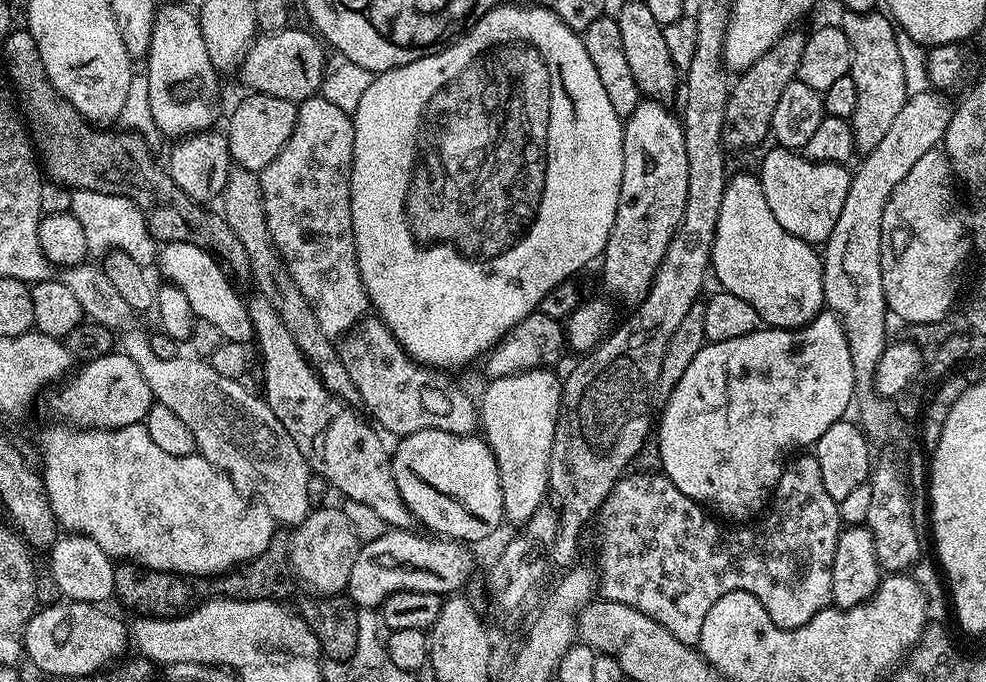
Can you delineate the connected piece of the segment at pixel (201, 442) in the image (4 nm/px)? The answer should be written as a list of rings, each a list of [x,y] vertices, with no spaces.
[[[127,329],[121,335],[121,351],[138,366],[142,378],[146,379],[146,384],[151,390],[153,399],[173,411],[189,427],[199,455],[207,458],[208,462],[228,476],[235,488],[246,498],[262,500],[262,503],[270,510],[273,521],[279,525],[280,523],[288,524],[287,526],[300,524],[312,508],[312,502],[310,502],[312,471],[293,438],[287,433],[282,422],[275,417],[267,400],[248,390],[245,383],[223,377],[205,359],[186,354],[178,358],[170,358],[169,361],[155,357],[154,350],[150,347],[149,335],[134,329]]]

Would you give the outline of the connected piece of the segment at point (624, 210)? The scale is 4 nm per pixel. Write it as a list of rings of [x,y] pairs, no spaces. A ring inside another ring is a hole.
[[[651,98],[641,99],[640,104],[634,110],[634,114],[630,114],[624,121],[624,141],[622,142],[622,186],[618,194],[618,210],[614,214],[614,226],[610,230],[610,238],[604,247],[604,255],[602,257],[602,265],[604,264],[604,284],[612,292],[617,292],[620,296],[625,296],[629,300],[629,305],[635,306],[643,300],[644,295],[650,290],[654,274],[658,270],[658,266],[662,262],[662,258],[666,254],[666,246],[670,246],[670,238],[674,238],[674,230],[678,226],[678,222],[682,222],[684,211],[686,210],[686,186],[688,185],[688,167],[686,166],[686,138],[684,137],[684,125],[681,117],[676,116],[668,109],[667,103]]]

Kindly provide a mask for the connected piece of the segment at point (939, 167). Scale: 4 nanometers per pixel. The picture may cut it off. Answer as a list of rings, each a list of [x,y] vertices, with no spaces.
[[[933,150],[922,154],[922,158],[918,158],[918,162],[914,162],[914,166],[910,170],[910,174],[906,174],[906,178],[902,178],[902,182],[898,182],[898,186],[890,194],[890,198],[884,207],[882,214],[882,290],[884,291],[884,301],[888,303],[888,311],[893,317],[896,316],[900,320],[905,320],[908,324],[936,324],[939,320],[944,320],[948,316],[948,311],[952,308],[952,303],[956,300],[956,279],[960,276],[960,267],[964,264],[964,255],[970,252],[970,236],[966,231],[966,220],[960,217],[960,212],[956,209],[956,184],[952,164],[943,151]]]

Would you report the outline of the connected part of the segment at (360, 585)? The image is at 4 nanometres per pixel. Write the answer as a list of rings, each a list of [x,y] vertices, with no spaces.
[[[389,530],[382,538],[374,538],[369,544],[361,543],[360,550],[354,558],[354,567],[350,570],[346,596],[360,610],[376,610],[390,594],[399,592],[425,592],[438,594],[441,598],[456,594],[472,576],[472,552],[467,543],[447,538],[433,538],[431,535],[419,536],[416,530]]]

